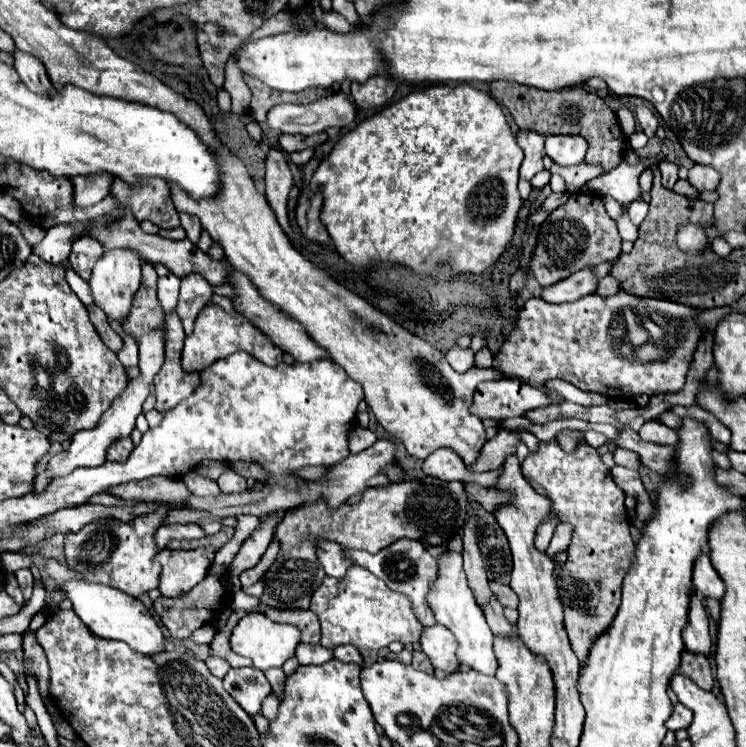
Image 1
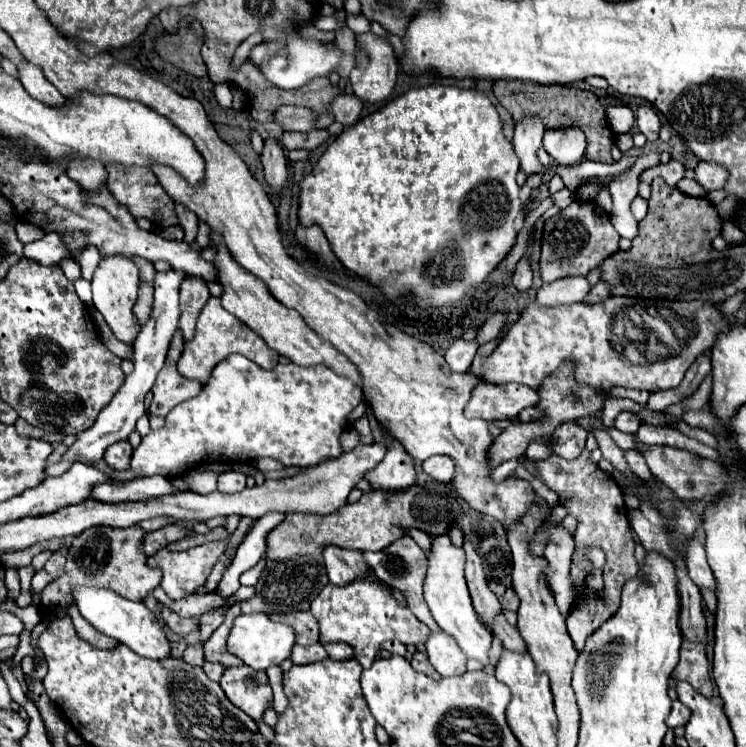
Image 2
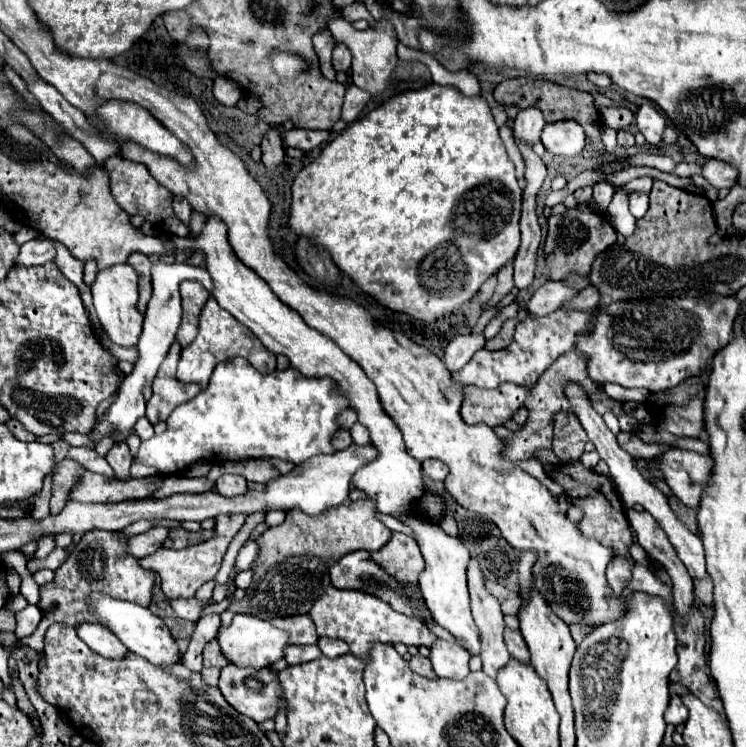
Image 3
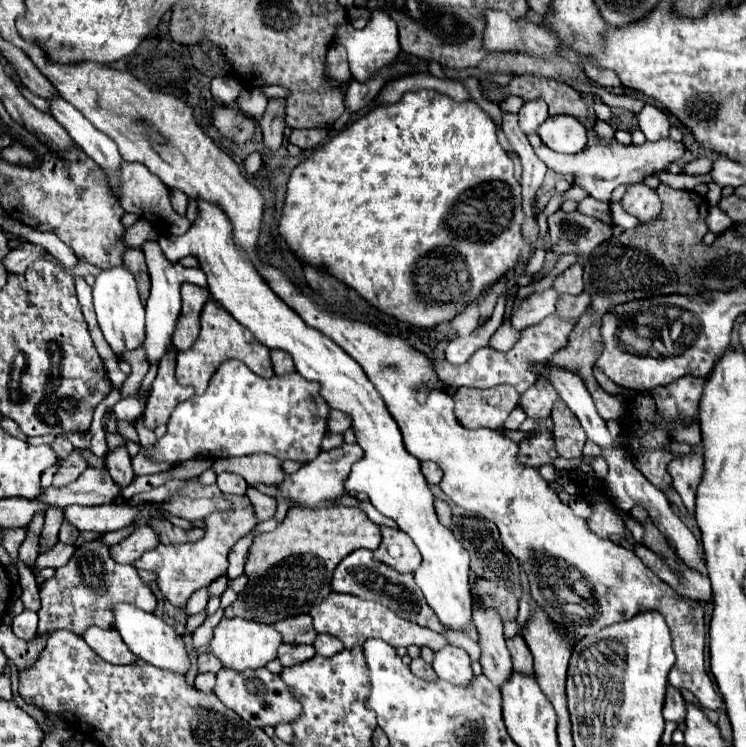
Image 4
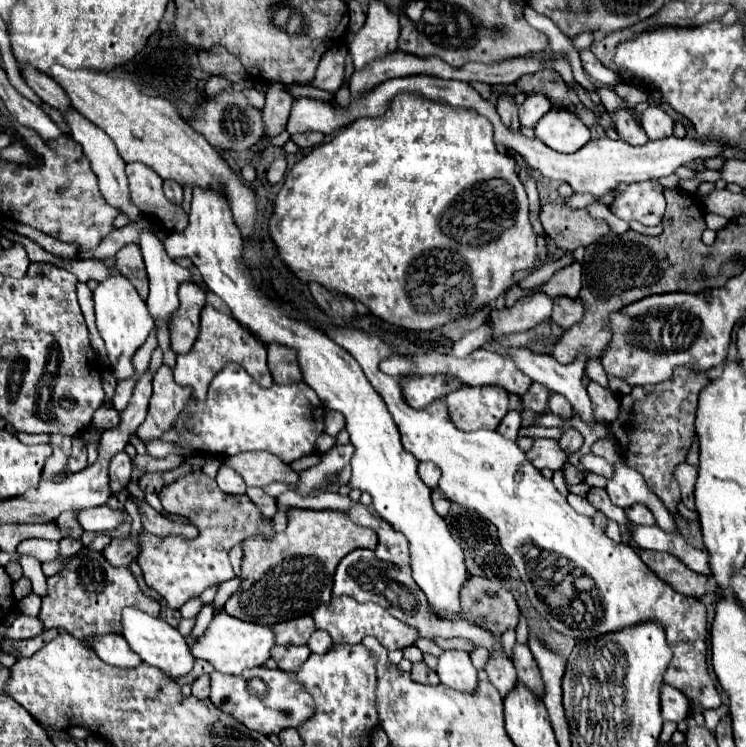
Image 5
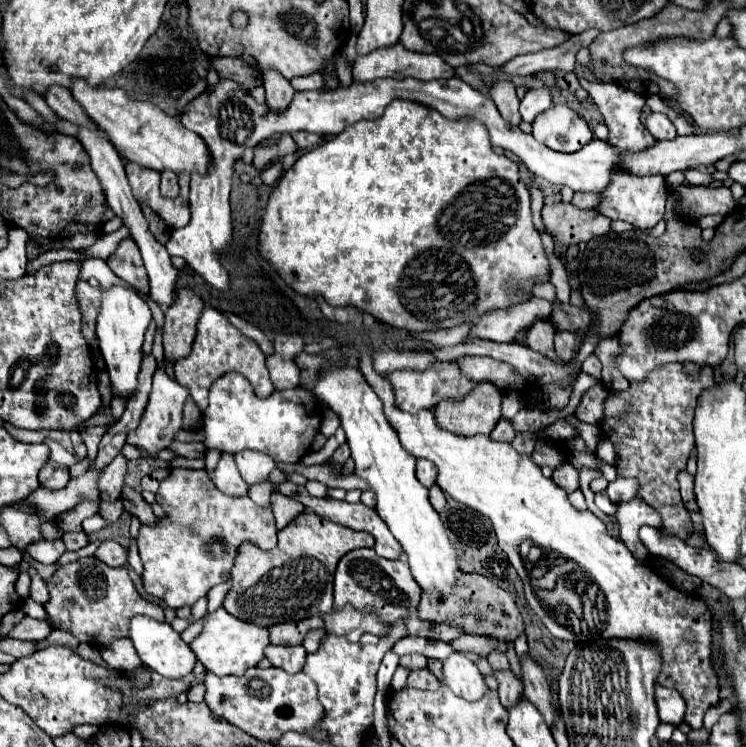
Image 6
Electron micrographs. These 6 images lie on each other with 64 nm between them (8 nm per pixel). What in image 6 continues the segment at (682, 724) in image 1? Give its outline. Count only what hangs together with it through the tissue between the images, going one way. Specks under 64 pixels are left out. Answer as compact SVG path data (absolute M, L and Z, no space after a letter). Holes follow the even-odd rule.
M656 684L654 688L654 700L658 706L658 718L666 724L678 726L684 720L684 698L674 690L674 688L666 688Z

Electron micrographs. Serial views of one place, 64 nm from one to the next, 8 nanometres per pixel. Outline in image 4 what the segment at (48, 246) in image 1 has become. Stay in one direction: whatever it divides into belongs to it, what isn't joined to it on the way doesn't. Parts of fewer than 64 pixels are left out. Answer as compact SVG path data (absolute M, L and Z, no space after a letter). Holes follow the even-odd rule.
M20 244L8 252L8 256L2 260L2 264L8 274L22 276L22 272L28 268L28 264L44 258L44 254L46 254L46 250L36 244Z

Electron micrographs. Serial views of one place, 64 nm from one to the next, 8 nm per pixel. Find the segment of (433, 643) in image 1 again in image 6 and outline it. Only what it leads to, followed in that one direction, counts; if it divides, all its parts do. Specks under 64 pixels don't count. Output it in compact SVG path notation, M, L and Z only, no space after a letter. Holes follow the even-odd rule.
M452 654L444 660L444 684L468 702L480 700L488 690L478 666L462 654Z

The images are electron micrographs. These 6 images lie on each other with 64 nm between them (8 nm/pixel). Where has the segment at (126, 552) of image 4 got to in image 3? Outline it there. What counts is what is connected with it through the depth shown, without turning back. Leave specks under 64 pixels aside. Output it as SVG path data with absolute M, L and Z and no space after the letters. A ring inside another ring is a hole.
M154 526L150 528L148 532L142 532L142 534L136 534L128 540L128 546L126 546L126 552L134 558L144 558L152 552L156 552L164 540L168 538L168 528L166 526Z

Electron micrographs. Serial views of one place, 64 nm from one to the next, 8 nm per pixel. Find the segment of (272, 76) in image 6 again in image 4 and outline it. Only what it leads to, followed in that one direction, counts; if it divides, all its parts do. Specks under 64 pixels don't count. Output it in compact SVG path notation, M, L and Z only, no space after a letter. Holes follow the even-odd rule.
M270 98L264 116L260 118L260 128L264 134L264 142L268 150L276 150L282 146L282 136L286 128L286 100Z

